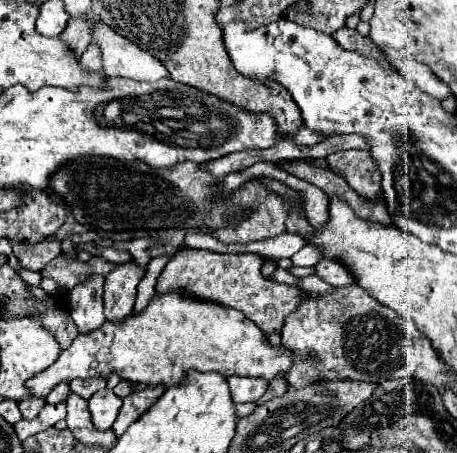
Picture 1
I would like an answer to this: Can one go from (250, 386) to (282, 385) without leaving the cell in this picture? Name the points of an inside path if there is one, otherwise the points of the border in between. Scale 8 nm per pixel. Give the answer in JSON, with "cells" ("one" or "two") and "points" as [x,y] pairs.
{"cells":"two","points":[[256,402],[261,397],[263,397],[263,395],[267,392],[268,382]]}

